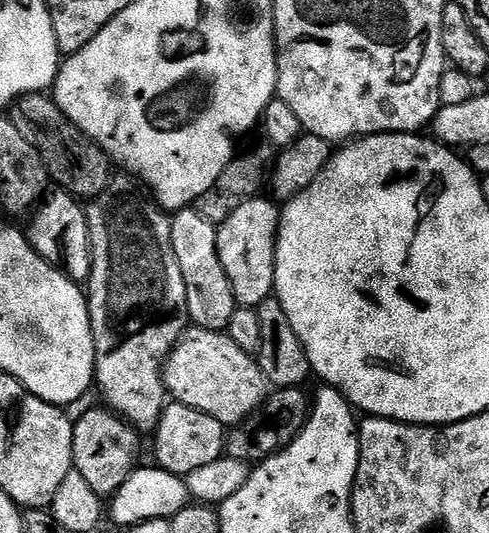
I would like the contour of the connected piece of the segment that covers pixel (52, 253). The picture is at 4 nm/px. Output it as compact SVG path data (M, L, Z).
M50 189L43 194L38 206L34 208L30 221L28 238L34 252L64 272L74 283L85 284L92 269L92 253L83 204L64 190Z

